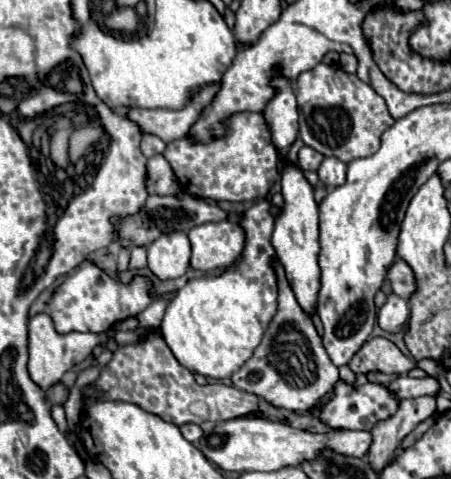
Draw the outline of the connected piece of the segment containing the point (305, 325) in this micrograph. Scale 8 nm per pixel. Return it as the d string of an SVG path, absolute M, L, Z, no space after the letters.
M274 263L278 275L278 313L274 315L268 331L262 337L262 343L256 347L254 355L236 371L230 381L244 391L250 391L262 397L276 407L308 411L322 397L326 397L334 383L338 381L338 367L328 359L328 353L322 347L312 319L298 305L280 263Z

